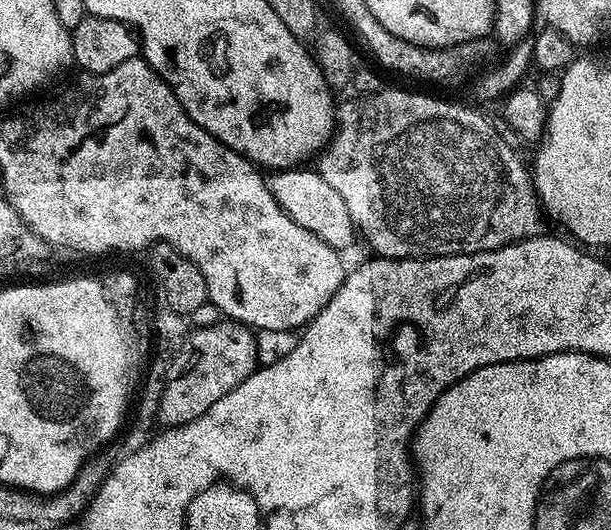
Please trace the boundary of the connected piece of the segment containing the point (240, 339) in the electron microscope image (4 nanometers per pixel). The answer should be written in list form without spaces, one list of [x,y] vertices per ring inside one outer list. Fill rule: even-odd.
[[[221,319],[213,326],[194,328],[189,337],[191,349],[197,351],[197,360],[167,381],[156,418],[156,424],[161,427],[182,425],[191,423],[191,419],[199,419],[199,415],[203,415],[211,403],[219,403],[223,395],[235,391],[235,387],[239,387],[239,383],[243,383],[243,379],[247,379],[258,368],[257,338],[254,330],[247,325]]]

